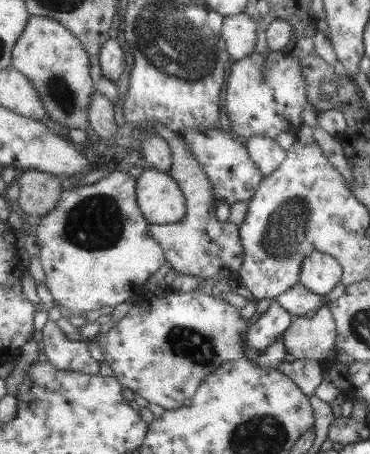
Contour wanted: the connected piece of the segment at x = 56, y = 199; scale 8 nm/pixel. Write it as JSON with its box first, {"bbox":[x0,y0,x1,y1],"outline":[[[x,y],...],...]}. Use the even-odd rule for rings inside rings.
{"bbox":[18,170,65,221],"outline":[[[26,170],[18,178],[21,186],[20,204],[38,221],[58,207],[65,193],[63,177],[38,170]]]}

